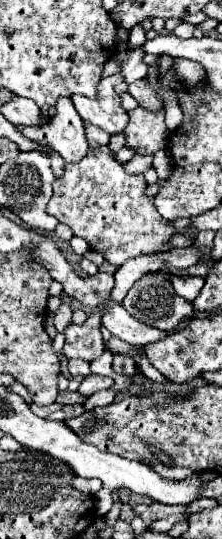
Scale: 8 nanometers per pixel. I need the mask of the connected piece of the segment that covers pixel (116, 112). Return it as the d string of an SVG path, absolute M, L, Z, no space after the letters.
M123 75L101 79L95 99L87 99L83 95L71 97L81 119L101 127L109 135L121 133L129 123L129 115L123 111L119 103L119 95L115 93L115 85L119 85L121 81L123 81Z

